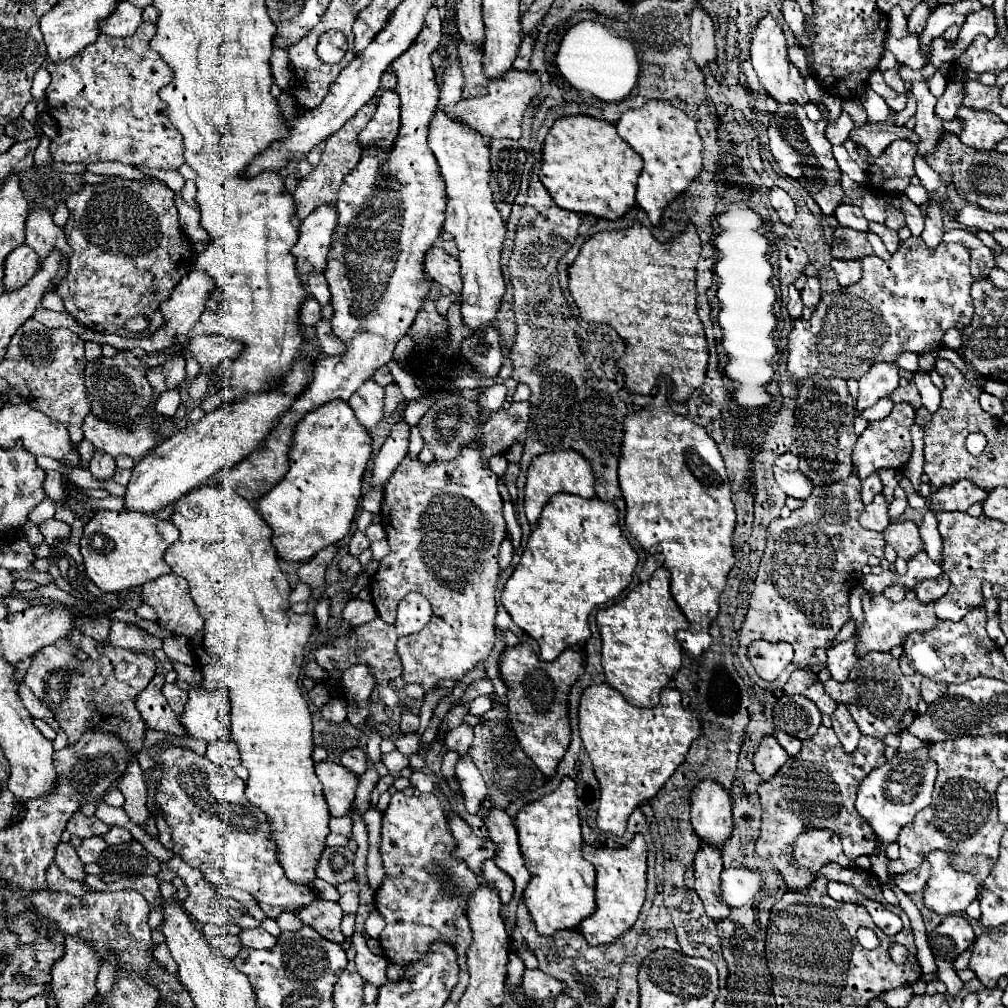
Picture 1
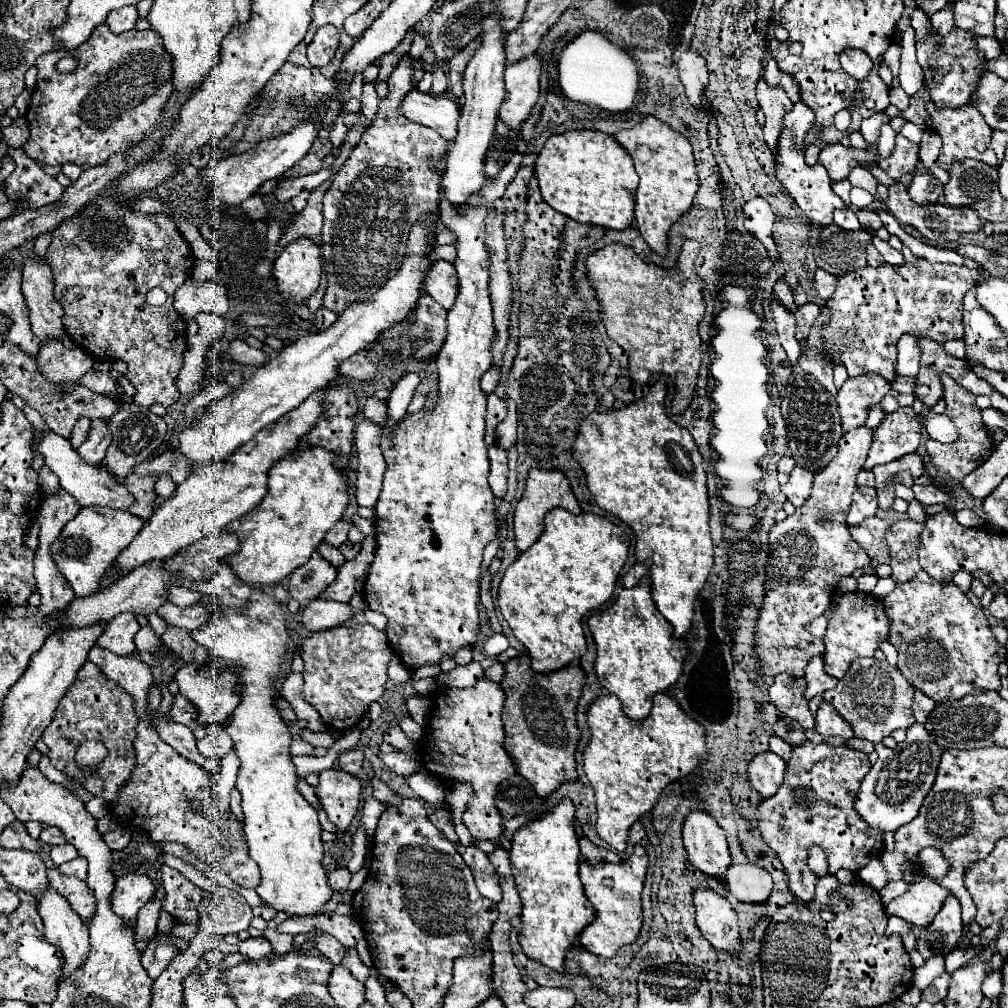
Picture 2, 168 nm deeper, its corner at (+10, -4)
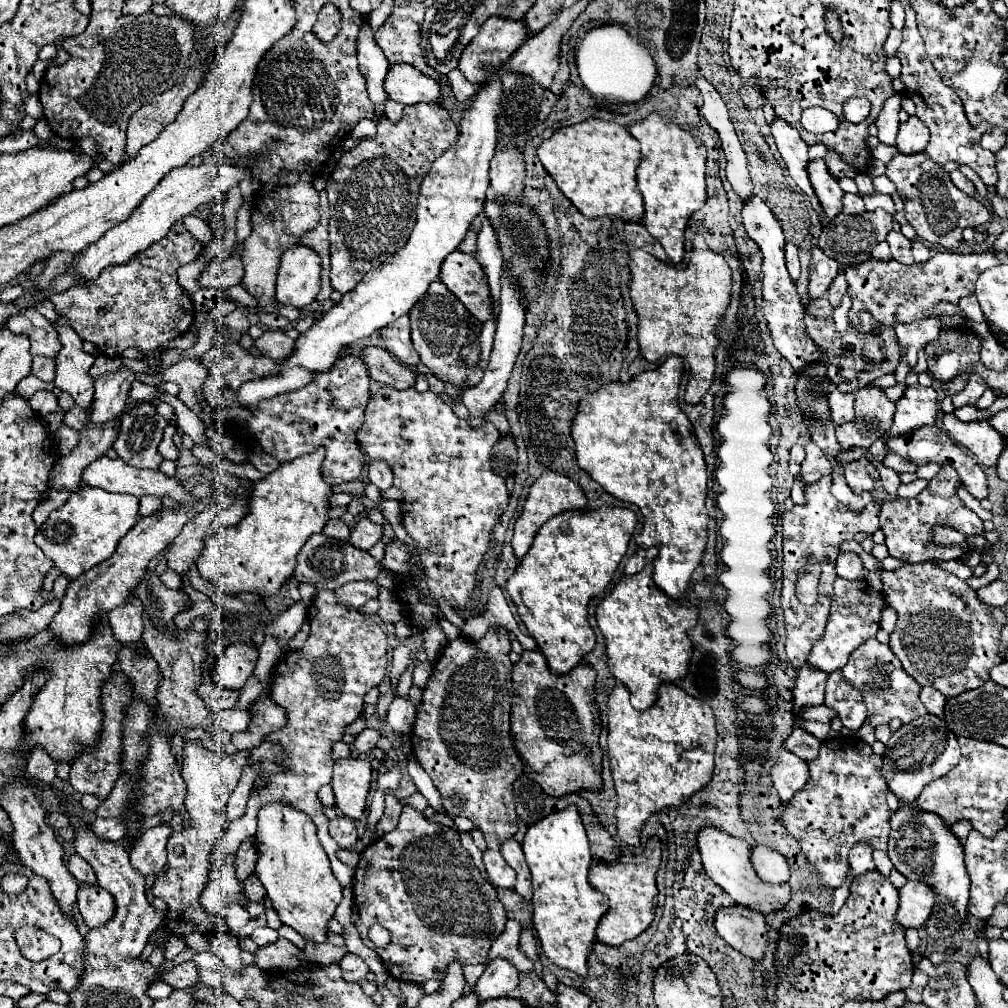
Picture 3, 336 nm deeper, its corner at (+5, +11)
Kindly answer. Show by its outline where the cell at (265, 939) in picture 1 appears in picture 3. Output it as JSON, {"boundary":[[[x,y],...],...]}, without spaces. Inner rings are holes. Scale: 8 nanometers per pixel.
{"boundary":[[[257,928],[257,930],[251,934],[251,940],[253,940],[257,946],[269,946],[269,944],[273,944],[277,938],[279,938],[277,930],[271,930],[271,928]]]}

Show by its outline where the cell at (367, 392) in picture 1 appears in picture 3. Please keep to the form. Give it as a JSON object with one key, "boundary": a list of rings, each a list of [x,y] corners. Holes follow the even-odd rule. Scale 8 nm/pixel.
{"boundary":[[[373,460],[367,472],[369,472],[369,482],[373,482],[379,490],[389,490],[393,486],[393,472],[387,462]]]}

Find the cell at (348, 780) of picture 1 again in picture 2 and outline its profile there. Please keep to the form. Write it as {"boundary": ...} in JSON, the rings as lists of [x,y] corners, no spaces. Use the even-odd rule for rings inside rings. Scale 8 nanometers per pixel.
{"boundary":[[[340,769],[320,771],[316,797],[338,831],[346,831],[358,811],[362,783]]]}

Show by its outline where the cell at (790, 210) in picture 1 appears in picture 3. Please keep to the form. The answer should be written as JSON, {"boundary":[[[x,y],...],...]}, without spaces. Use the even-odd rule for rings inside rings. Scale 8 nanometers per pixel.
{"boundary":[[[755,196],[755,200],[751,200],[749,204],[743,206],[743,226],[749,234],[749,238],[755,240],[755,244],[759,246],[759,250],[763,254],[763,268],[761,268],[761,274],[763,274],[763,288],[761,288],[761,292],[763,292],[763,306],[761,306],[763,318],[767,322],[767,328],[771,332],[777,352],[783,358],[787,358],[789,364],[793,366],[795,374],[799,374],[803,368],[807,368],[807,364],[811,364],[811,360],[819,360],[821,350],[813,344],[813,340],[805,332],[805,324],[803,324],[805,308],[801,304],[795,284],[789,278],[789,272],[785,268],[783,230],[781,230],[779,222],[775,220],[773,212],[769,210],[769,206],[757,196]]]}

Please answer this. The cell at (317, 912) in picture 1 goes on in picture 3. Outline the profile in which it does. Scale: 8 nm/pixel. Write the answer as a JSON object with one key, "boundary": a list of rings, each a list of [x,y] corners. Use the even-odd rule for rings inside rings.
{"boundary":[[[329,932],[327,942],[323,942],[323,944],[307,942],[303,954],[307,956],[309,962],[329,966],[329,964],[339,964],[339,960],[347,954],[347,946],[345,946],[343,936],[337,936],[337,934]]]}

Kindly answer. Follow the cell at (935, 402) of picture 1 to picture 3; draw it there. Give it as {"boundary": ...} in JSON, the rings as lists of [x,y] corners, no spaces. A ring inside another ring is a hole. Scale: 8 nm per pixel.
{"boundary":[[[943,414],[943,428],[957,444],[965,446],[971,454],[975,454],[979,464],[995,468],[997,458],[1003,450],[1003,436],[995,432],[989,420],[961,422],[955,418],[955,414]]]}

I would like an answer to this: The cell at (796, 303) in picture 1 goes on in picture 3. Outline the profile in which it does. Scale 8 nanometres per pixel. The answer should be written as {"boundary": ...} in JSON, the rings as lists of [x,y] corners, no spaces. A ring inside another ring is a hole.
{"boundary":[[[787,242],[785,246],[785,260],[787,260],[787,270],[793,278],[793,282],[799,278],[799,256],[797,256],[797,246],[793,242]]]}

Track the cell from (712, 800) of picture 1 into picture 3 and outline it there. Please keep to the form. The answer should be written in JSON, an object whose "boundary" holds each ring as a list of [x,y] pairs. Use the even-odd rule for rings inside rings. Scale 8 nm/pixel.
{"boundary":[[[703,828],[699,832],[699,852],[701,852],[701,860],[705,866],[707,876],[721,886],[737,904],[761,912],[763,916],[779,912],[785,908],[785,904],[791,900],[791,888],[789,884],[767,884],[763,882],[757,872],[751,866],[751,844],[747,844],[745,840],[733,838],[717,828]]]}

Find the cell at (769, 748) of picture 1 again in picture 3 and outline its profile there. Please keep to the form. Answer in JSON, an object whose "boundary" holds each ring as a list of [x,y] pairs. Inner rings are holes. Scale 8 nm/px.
{"boundary":[[[781,750],[777,764],[771,768],[771,780],[783,802],[789,802],[793,794],[807,784],[807,776],[807,762],[799,760],[795,754],[787,750]]]}

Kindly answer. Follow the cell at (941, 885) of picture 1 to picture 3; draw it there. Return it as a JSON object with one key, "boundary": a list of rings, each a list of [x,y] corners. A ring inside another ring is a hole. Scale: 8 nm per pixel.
{"boundary":[[[909,880],[899,890],[899,896],[901,904],[895,914],[895,928],[921,928],[927,922],[935,904],[935,894],[931,892],[931,888],[921,880]]]}

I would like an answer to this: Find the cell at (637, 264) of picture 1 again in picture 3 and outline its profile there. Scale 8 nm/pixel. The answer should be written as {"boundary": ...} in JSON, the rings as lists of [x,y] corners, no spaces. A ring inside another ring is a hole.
{"boundary":[[[695,234],[693,240],[693,252],[691,252],[691,262],[685,270],[677,270],[671,264],[665,264],[645,250],[635,250],[631,252],[629,260],[631,268],[631,282],[629,282],[629,294],[633,300],[633,306],[639,316],[639,340],[641,340],[641,354],[649,360],[655,362],[663,356],[679,356],[685,362],[685,372],[689,378],[689,390],[685,392],[685,402],[689,404],[699,404],[713,382],[713,372],[715,372],[715,348],[719,344],[717,338],[717,322],[723,318],[729,298],[731,298],[731,268],[727,266],[725,258],[705,244],[701,234]]]}

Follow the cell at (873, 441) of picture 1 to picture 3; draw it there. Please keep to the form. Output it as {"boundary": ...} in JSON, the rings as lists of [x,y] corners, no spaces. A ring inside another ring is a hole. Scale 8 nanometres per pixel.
{"boundary":[[[919,384],[907,386],[905,394],[897,402],[893,428],[889,430],[885,440],[901,436],[925,424],[935,424],[937,414],[939,414],[939,400],[933,388],[923,388]]]}

